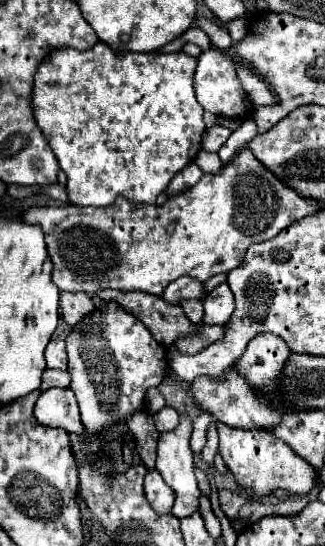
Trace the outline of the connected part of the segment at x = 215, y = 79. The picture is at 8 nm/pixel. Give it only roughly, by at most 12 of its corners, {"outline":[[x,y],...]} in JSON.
{"outline":[[215,47],[201,53],[195,93],[217,117],[243,119],[251,101],[235,63]]}

